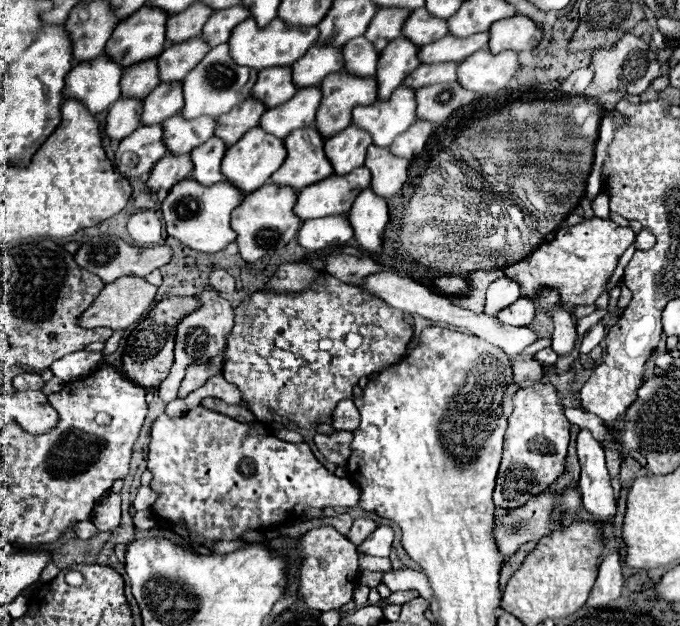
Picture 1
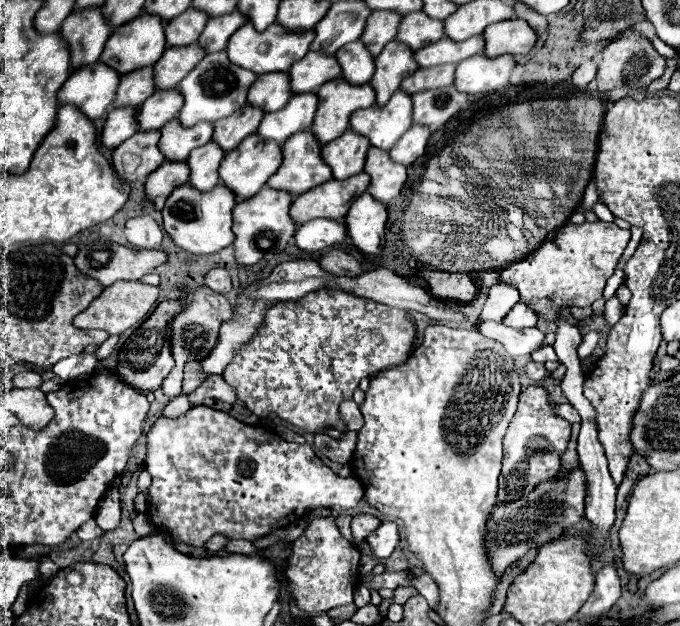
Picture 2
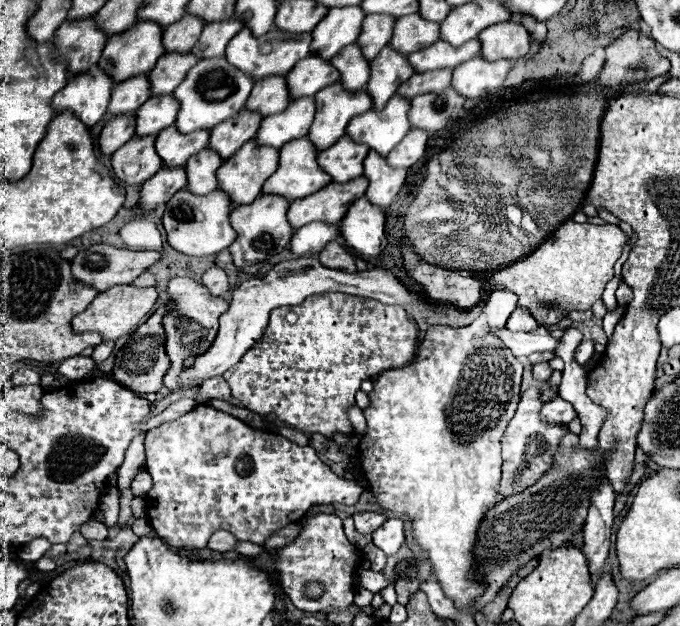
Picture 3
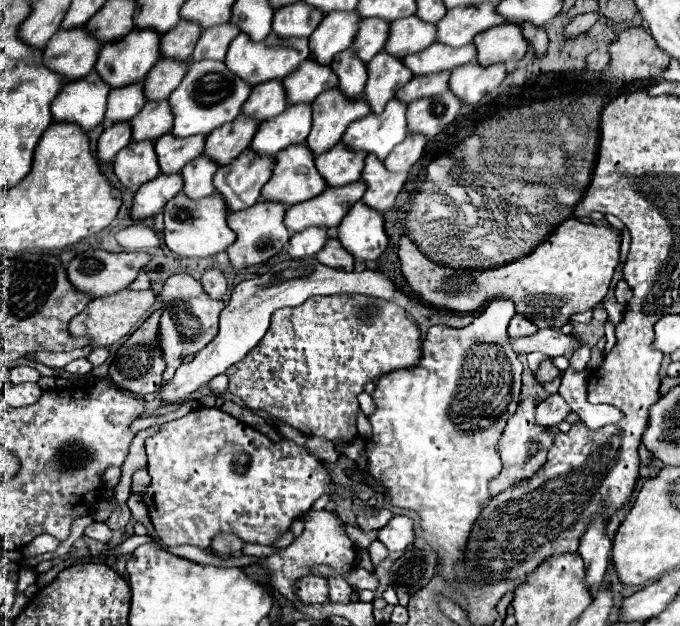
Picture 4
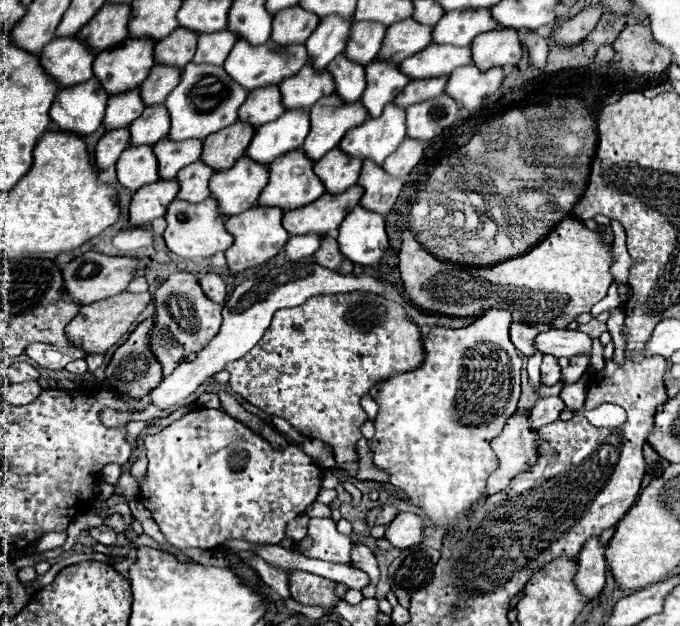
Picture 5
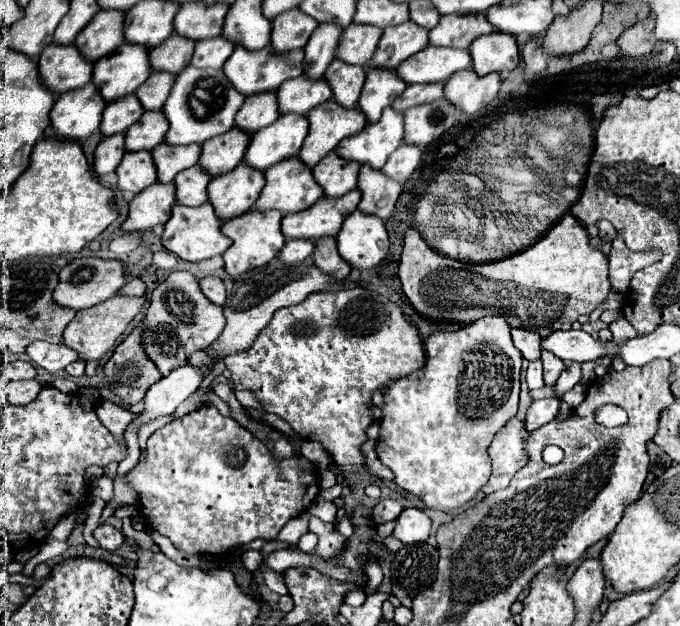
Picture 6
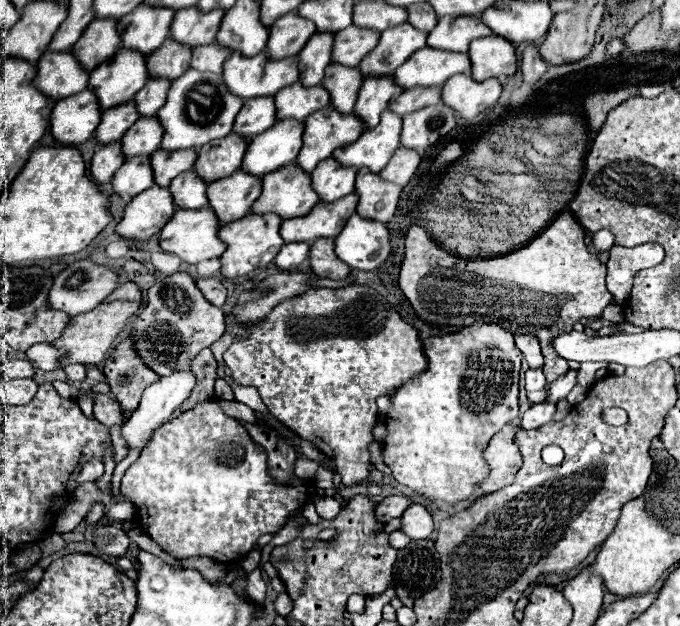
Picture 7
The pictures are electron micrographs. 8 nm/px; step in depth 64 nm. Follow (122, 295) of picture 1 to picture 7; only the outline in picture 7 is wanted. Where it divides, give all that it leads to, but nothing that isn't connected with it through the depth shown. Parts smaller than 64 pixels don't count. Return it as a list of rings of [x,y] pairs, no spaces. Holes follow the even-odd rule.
[[[108,302],[108,304],[100,304],[96,306],[96,310],[84,312],[84,314],[76,314],[70,318],[70,322],[66,324],[66,328],[62,330],[62,336],[52,342],[52,346],[60,352],[64,352],[64,358],[60,358],[62,364],[98,364],[104,360],[106,352],[110,350],[114,338],[120,334],[120,330],[128,324],[130,316],[136,314],[140,308],[140,302]]]

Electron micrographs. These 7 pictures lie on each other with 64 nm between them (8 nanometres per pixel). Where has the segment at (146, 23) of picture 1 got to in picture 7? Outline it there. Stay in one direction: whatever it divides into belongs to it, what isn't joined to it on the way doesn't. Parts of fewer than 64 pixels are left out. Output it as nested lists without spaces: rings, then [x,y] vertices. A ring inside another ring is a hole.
[[[118,50],[100,70],[92,70],[88,88],[96,94],[100,110],[104,112],[130,102],[146,82],[148,70],[144,58],[140,54],[128,54],[128,50]]]

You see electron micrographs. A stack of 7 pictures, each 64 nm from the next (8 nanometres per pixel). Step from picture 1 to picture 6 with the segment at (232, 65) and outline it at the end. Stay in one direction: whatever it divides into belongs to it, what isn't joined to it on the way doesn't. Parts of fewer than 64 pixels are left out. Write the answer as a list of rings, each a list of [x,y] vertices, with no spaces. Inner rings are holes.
[[[188,66],[184,74],[176,76],[170,96],[162,108],[170,124],[166,132],[166,144],[170,146],[202,144],[214,136],[232,130],[234,116],[242,104],[244,104],[244,96],[232,90],[232,84],[224,78],[222,70],[196,70],[194,66]]]

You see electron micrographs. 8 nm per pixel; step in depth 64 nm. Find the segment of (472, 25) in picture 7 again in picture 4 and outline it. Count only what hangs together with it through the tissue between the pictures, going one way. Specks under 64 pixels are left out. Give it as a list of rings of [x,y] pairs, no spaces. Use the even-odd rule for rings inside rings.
[[[466,6],[460,10],[448,10],[446,16],[436,24],[436,42],[460,48],[470,44],[476,34],[502,24],[504,18],[496,14],[496,6]]]

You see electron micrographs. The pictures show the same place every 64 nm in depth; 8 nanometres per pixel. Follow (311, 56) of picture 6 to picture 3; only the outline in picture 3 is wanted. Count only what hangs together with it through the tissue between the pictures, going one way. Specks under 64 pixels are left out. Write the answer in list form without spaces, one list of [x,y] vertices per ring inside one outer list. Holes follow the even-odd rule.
[[[348,6],[344,10],[328,10],[326,18],[320,20],[320,26],[312,32],[310,50],[312,54],[320,56],[322,60],[334,58],[342,48],[354,44],[360,28],[362,28],[364,14],[360,6]]]

